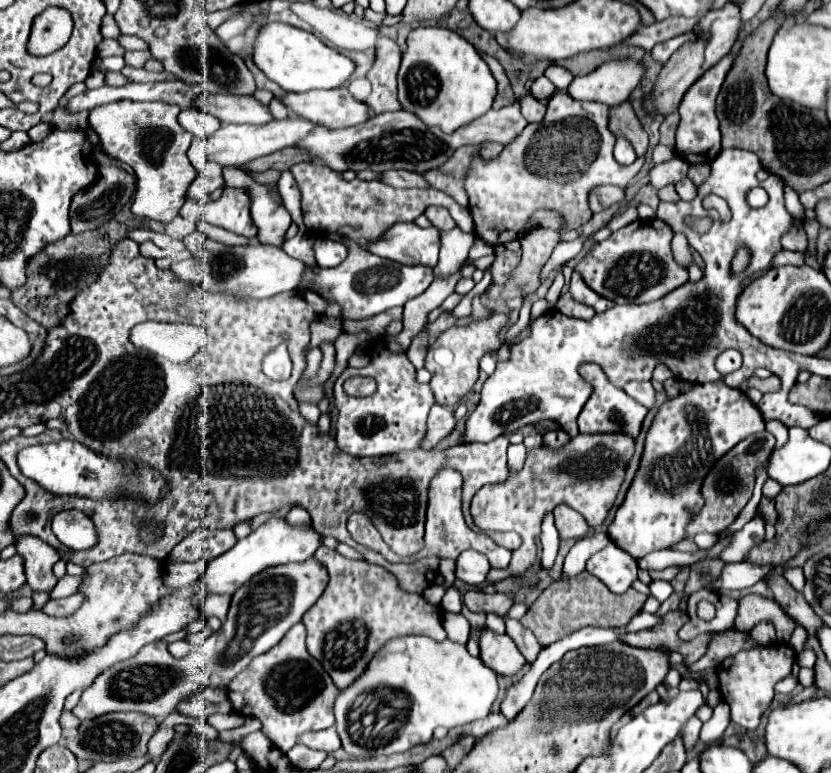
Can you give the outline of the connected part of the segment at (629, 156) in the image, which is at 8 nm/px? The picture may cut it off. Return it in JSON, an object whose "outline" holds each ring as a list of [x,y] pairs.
{"outline":[[[617,136],[615,160],[617,160],[619,164],[633,164],[633,160],[635,160],[635,154],[633,154],[633,150],[631,150],[631,144],[629,144],[625,138],[621,138],[621,136]]]}

